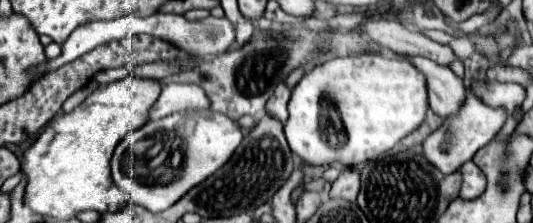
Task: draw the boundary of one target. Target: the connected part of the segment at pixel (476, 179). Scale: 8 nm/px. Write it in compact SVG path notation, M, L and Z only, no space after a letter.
M466 162L462 164L460 168L462 172L462 188L460 188L460 198L466 198L466 200L472 200L476 196L480 196L484 192L484 186L486 186L486 178L484 178L484 172L480 172L480 168L474 164L474 162Z

